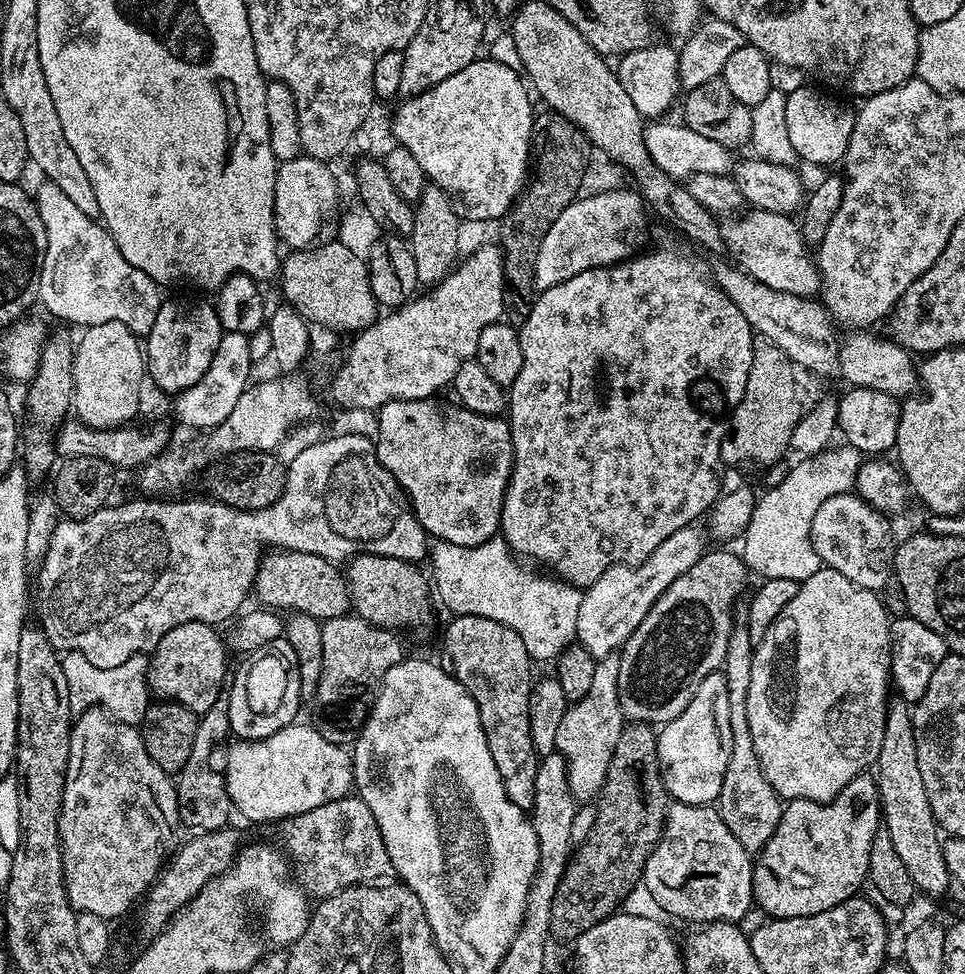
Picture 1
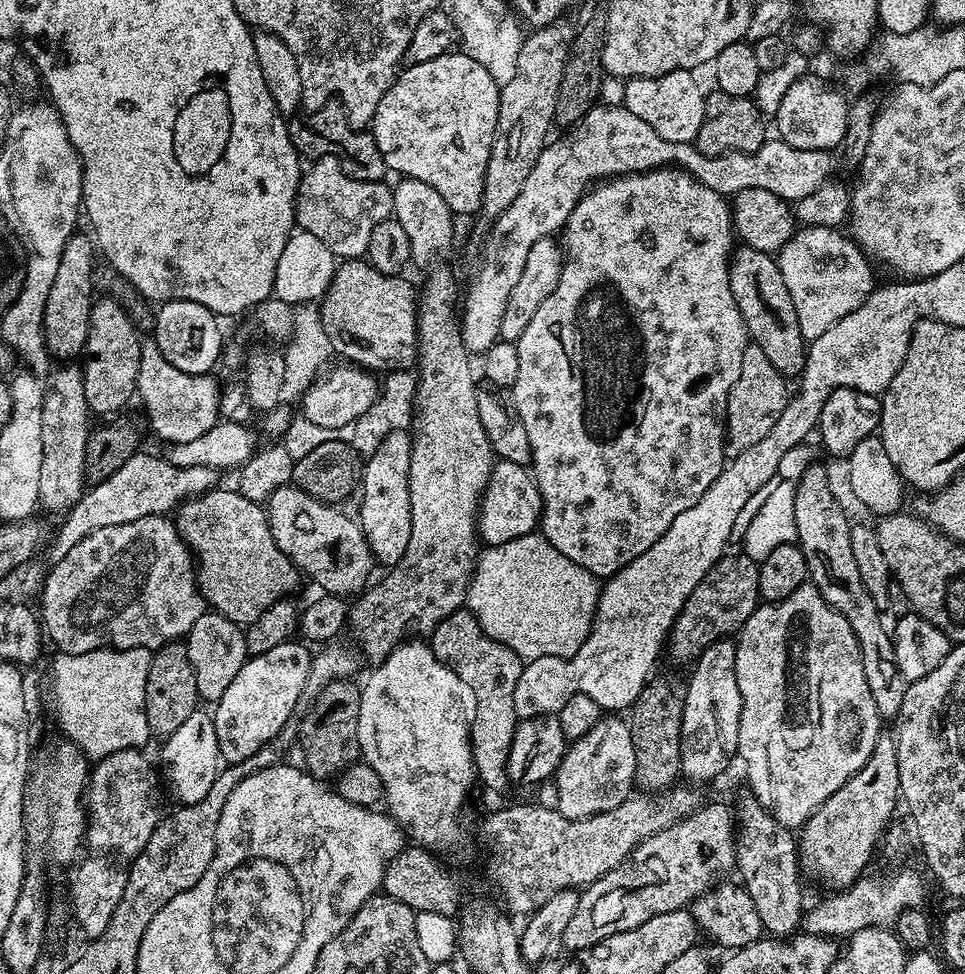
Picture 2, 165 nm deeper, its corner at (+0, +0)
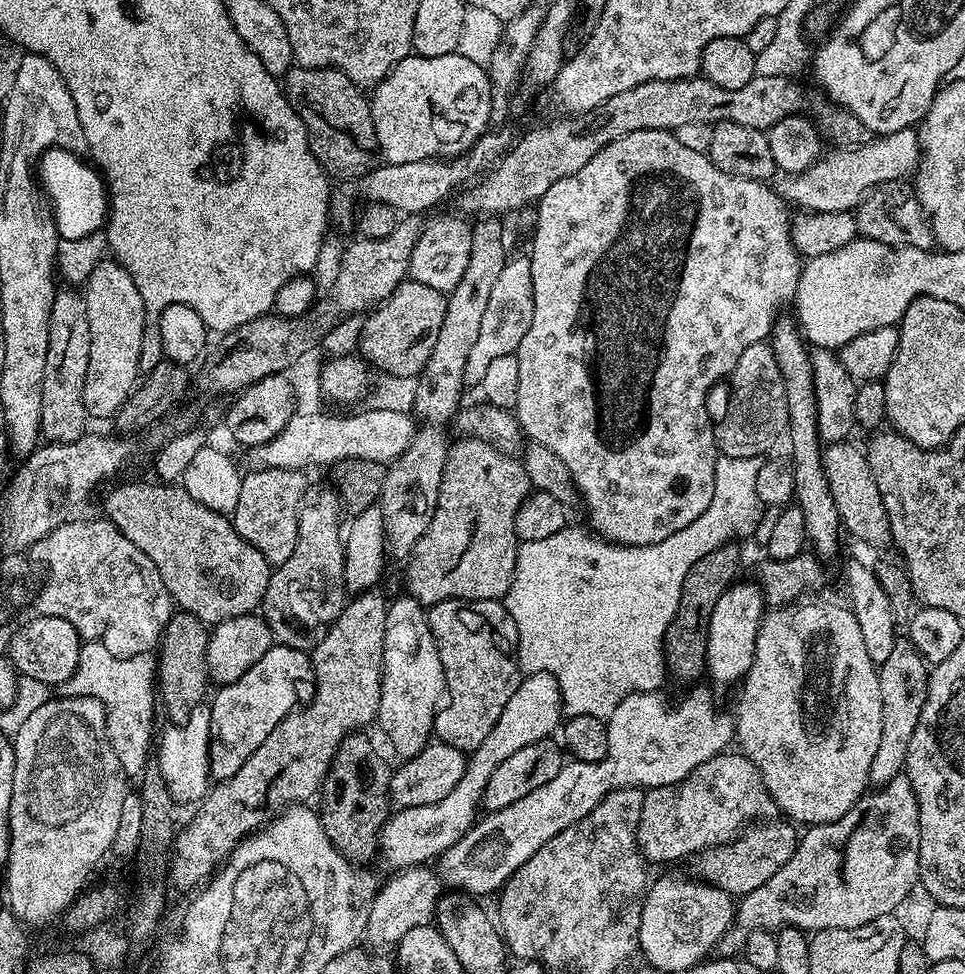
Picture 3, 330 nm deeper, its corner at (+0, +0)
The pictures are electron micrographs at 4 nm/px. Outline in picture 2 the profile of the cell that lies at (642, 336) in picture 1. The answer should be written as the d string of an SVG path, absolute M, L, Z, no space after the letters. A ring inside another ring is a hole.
M669 166L655 168L649 172L632 172L629 176L613 176L589 187L584 197L578 202L578 206L574 206L570 218L564 224L563 236L562 251L565 258L562 274L558 278L558 286L554 286L554 294L550 294L550 298L546 298L546 302L542 302L542 306L538 306L534 318L530 318L530 326L526 326L526 330L522 330L522 338L515 341L518 350L518 378L514 378L514 386L510 391L514 406L517 407L518 417L526 428L530 450L532 451L530 471L536 477L536 485L542 498L539 531L550 542L550 546L554 546L554 550L558 550L558 554L566 554L566 558L570 558L570 562L582 566L597 578L607 578L613 576L616 572L621 572L630 562L634 562L634 558L638 558L638 554L646 554L646 550L650 550L650 546L654 546L654 542L658 542L658 538L662 538L662 534L666 534L666 530L670 530L674 518L678 518L678 514L682 514L682 510L690 510L690 506L694 506L694 502L698 502L698 498L702 498L702 494L706 494L706 490L710 490L714 478L718 478L718 474L723 470L726 463L724 455L726 421L724 415L730 398L730 390L734 390L734 382L738 382L738 374L742 371L742 354L750 342L750 337L744 325L742 314L734 302L734 294L730 294L728 265L734 251L734 243L732 244L734 231L732 209L729 201L722 194L710 190L710 186L702 186L702 182L698 182L698 178L694 178L683 168Z

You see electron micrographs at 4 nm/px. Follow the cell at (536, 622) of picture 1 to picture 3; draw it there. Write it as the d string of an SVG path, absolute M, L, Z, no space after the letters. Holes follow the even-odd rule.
M723 454L717 455L716 465L714 466L714 498L710 498L710 506L706 506L706 510L702 510L702 514L698 518L694 518L694 522L690 522L690 526L686 526L686 530L678 530L678 534L670 534L670 538L662 538L662 542L654 542L646 546L626 546L625 544L614 544L610 540L604 539L602 536L596 535L595 532L584 528L572 528L573 526L565 526L562 530L558 530L558 534L550 534L550 538L542 538L539 542L523 542L516 549L516 569L512 575L512 585L506 597L506 607L510 618L514 618L514 626L518 626L518 646L516 647L516 659L520 661L521 673L527 674L530 672L550 672L560 687L560 697L564 703L564 716L593 716L602 721L607 721L612 715L612 711L618 706L618 702L622 702L622 698L626 698L635 692L656 692L663 686L666 681L666 669L664 666L664 635L670 626L670 622L676 616L676 611L680 609L680 599L682 598L682 582L686 582L686 574L690 574L690 566L694 566L694 562L698 562L698 558L706 558L706 554L710 554L710 550L716 550L718 546L729 543L732 536L744 536L755 533L756 527L760 525L762 519L762 505L758 498L758 490L754 490L754 482L758 479L758 470L760 469L761 461L757 458L730 458Z

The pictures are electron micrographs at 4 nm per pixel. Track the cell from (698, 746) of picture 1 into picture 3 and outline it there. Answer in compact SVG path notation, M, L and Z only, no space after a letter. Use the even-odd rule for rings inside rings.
M734 582L718 598L718 606L714 606L714 614L710 614L710 630L708 631L708 645L706 658L707 675L712 675L711 683L739 685L744 675L750 670L754 662L754 646L758 642L758 630L764 621L766 601L760 585L755 582L740 584Z

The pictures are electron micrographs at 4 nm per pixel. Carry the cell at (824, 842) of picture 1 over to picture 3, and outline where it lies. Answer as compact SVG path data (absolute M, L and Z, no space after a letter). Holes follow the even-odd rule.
M907 638L897 639L886 662L878 665L882 690L882 742L878 742L874 762L870 762L868 779L873 785L889 784L894 777L903 773L906 750L910 750L910 737L914 734L914 726L918 724L922 706L926 702L929 671L929 665Z

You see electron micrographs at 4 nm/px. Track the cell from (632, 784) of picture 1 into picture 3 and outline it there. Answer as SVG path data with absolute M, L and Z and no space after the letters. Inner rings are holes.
M729 542L710 550L706 558L698 558L694 566L690 566L690 574L686 574L686 582L682 582L682 598L680 609L664 635L664 666L669 677L672 676L683 686L692 686L701 675L705 675L708 659L708 631L710 630L710 614L714 614L714 606L718 606L718 598L737 579L736 567L740 564L740 552L735 543Z

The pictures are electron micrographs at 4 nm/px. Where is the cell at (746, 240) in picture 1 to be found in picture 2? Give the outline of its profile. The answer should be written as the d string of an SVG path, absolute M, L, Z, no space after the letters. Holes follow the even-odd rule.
M800 226L789 241L779 250L776 256L776 265L782 270L782 278L790 289L790 298L794 298L794 311L798 314L798 326L802 326L805 341L810 342L821 334L826 334L834 322L846 318L846 314L854 314L862 302L877 287L878 279L872 273L873 261L861 248L858 247L851 235L845 234L840 228L827 228L826 226Z

